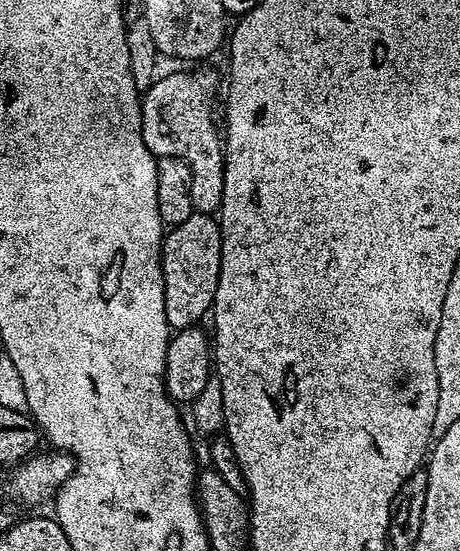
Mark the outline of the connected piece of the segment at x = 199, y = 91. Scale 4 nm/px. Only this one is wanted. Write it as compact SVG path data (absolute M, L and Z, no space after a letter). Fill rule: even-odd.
M184 67L181 73L168 73L157 76L156 82L143 90L140 102L140 114L142 115L142 139L146 147L152 152L152 156L173 157L182 159L186 167L190 167L192 183L190 185L190 197L195 212L216 215L220 212L222 203L222 191L224 190L224 146L222 133L218 128L218 121L212 118L212 108L216 105L216 88L221 88L222 77L212 69L200 69L204 67Z

